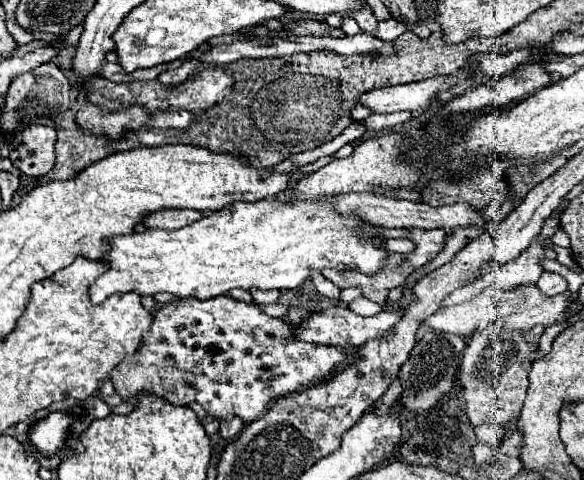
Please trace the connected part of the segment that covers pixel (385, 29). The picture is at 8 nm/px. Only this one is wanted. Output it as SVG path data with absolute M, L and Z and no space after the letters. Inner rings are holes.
M387 19L387 21L379 21L377 29L371 35L377 39L383 39L383 41L391 41L391 39L399 37L399 33L403 33L403 31L407 31L403 23L397 23L395 19Z

